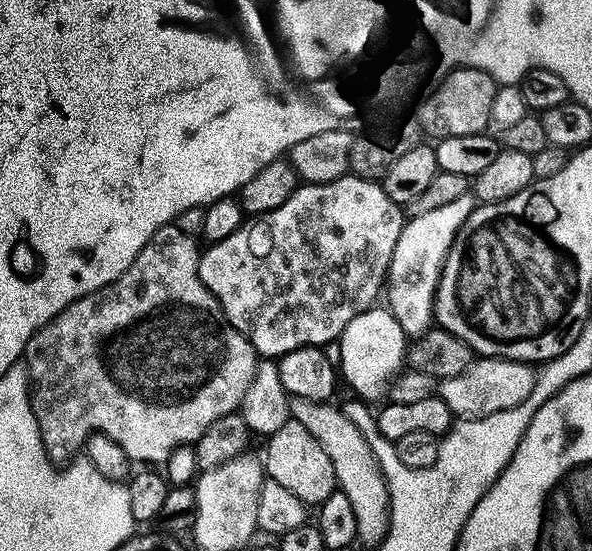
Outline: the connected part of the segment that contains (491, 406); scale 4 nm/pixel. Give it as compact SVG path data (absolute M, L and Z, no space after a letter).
M478 357L458 375L443 378L438 385L438 395L444 399L455 418L496 415L496 411L508 411L528 399L532 381L531 378L518 378L522 369L519 362L503 357Z

